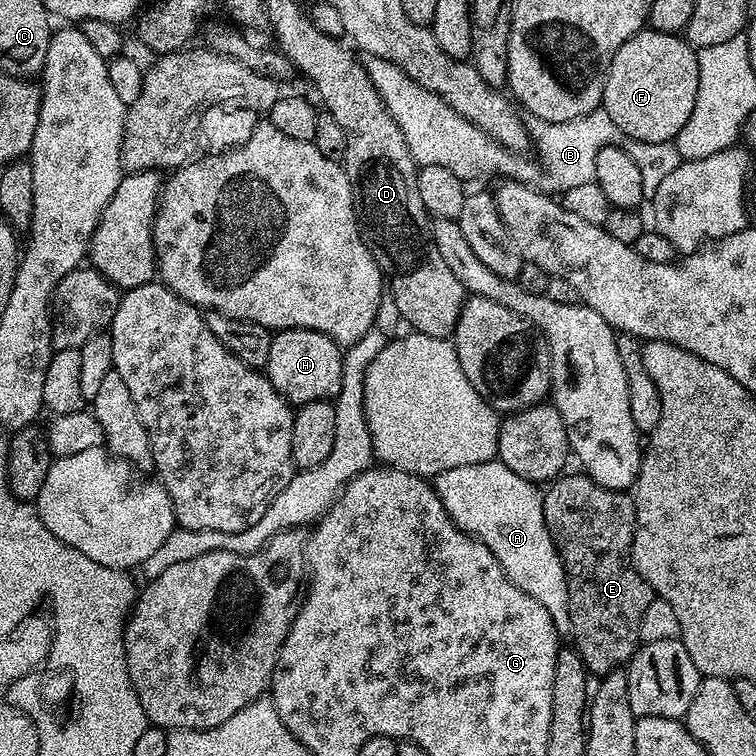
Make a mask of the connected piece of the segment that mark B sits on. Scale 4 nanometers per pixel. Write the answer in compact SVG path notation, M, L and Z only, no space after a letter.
M368 56L366 60L370 82L378 90L386 110L398 122L402 130L402 138L406 138L406 146L410 146L412 159L420 166L446 166L462 181L471 182L479 176L500 176L509 180L517 180L519 184L530 184L537 190L549 194L559 193L570 186L582 186L582 182L596 179L594 162L598 162L598 152L607 144L619 144L634 162L638 162L638 170L642 174L642 186L645 197L652 197L662 186L668 175L674 174L682 163L675 143L642 142L622 135L618 126L614 126L614 118L603 110L591 112L589 116L574 118L570 122L546 122L533 119L530 124L530 140L540 155L539 168L532 160L526 159L519 152L511 152L494 138L490 138L478 126L471 124L458 110L454 110L438 94L418 86L414 78L406 70L402 70L394 62L388 62L377 56Z

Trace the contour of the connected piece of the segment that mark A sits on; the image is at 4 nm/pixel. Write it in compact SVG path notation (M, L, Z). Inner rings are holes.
M493 458L474 466L454 466L454 470L442 470L442 474L434 478L434 487L442 506L446 506L448 517L459 528L483 542L490 550L490 554L498 558L510 582L514 582L514 586L526 590L530 598L535 598L536 601L542 602L542 606L546 606L561 641L571 641L574 634L574 622L570 622L570 594L560 555L554 546L550 530L546 530L544 492L526 478L518 478L518 474L514 474L514 470L510 470L510 466L503 464L499 458Z

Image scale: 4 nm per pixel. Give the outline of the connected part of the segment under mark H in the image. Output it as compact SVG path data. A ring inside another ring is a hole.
M285 328L277 331L270 342L270 358L266 375L268 380L293 406L332 400L342 386L344 354L326 334L309 328Z

